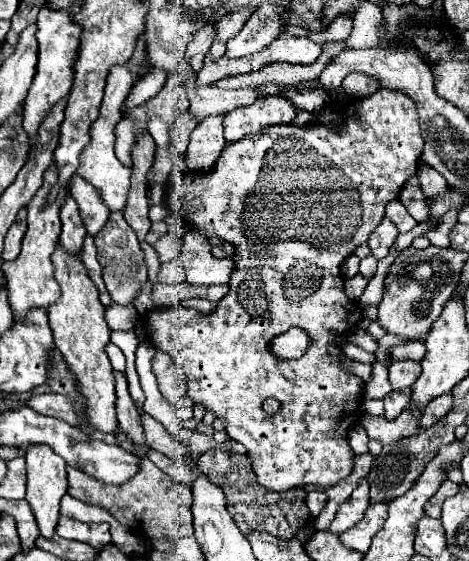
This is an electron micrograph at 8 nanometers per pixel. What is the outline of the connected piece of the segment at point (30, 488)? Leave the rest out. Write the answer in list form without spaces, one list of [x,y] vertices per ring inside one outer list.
[[[47,444],[29,446],[25,452],[27,460],[27,496],[25,500],[31,504],[31,510],[39,522],[41,536],[51,538],[55,534],[55,526],[59,520],[59,502],[67,492],[67,464],[59,458]]]

